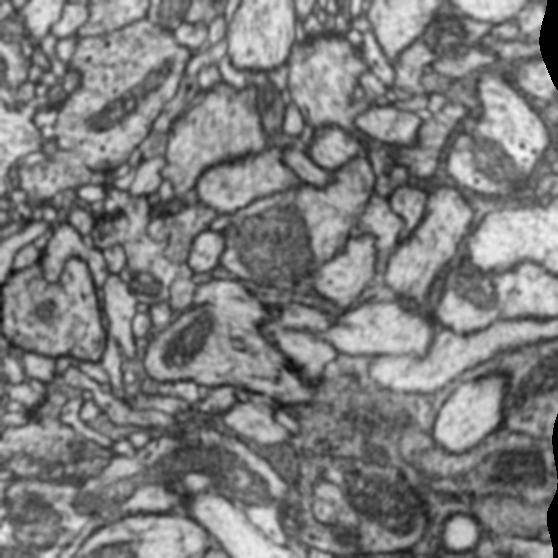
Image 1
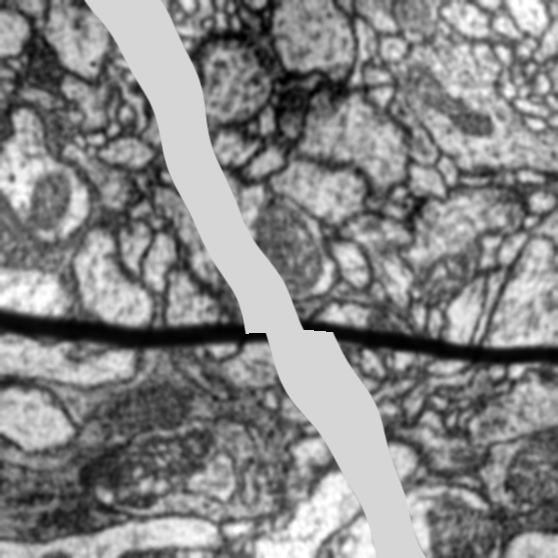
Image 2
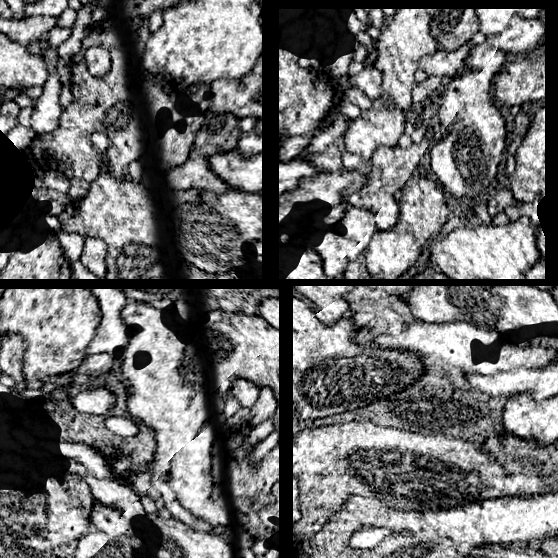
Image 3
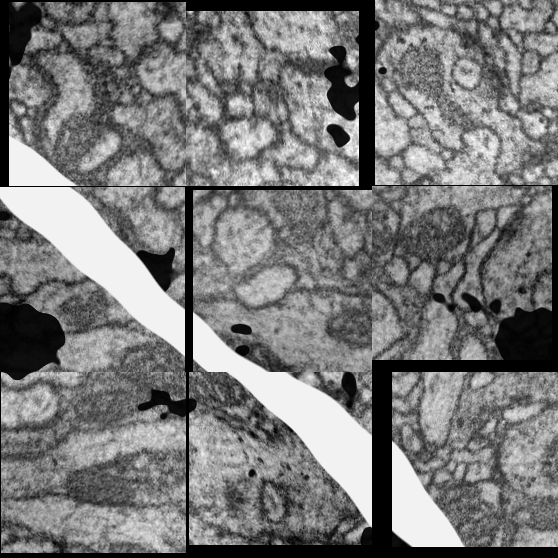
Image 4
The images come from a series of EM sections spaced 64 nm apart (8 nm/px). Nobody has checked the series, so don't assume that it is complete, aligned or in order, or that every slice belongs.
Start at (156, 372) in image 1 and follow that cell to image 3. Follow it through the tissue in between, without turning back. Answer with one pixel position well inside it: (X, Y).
(241, 355)

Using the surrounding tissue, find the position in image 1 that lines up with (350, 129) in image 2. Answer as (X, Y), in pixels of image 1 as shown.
(221, 115)

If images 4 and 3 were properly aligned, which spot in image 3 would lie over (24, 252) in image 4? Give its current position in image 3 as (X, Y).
(486, 238)

